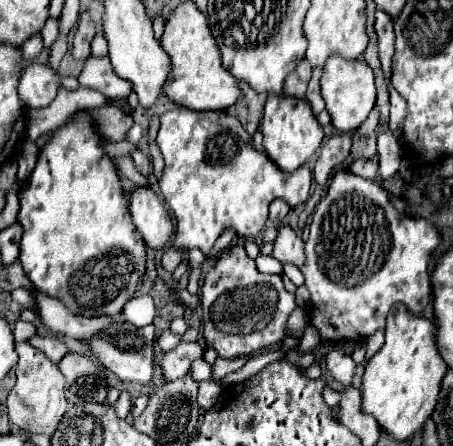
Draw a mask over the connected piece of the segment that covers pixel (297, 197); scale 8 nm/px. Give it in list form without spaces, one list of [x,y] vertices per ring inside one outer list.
[[[173,108],[161,116],[157,146],[165,160],[159,188],[177,220],[175,248],[199,248],[209,256],[213,244],[227,228],[235,228],[237,236],[243,238],[257,236],[267,222],[267,208],[275,198],[283,198],[295,208],[311,194],[311,172],[307,166],[295,172],[279,170],[265,152],[255,150],[241,122],[227,112]]]

